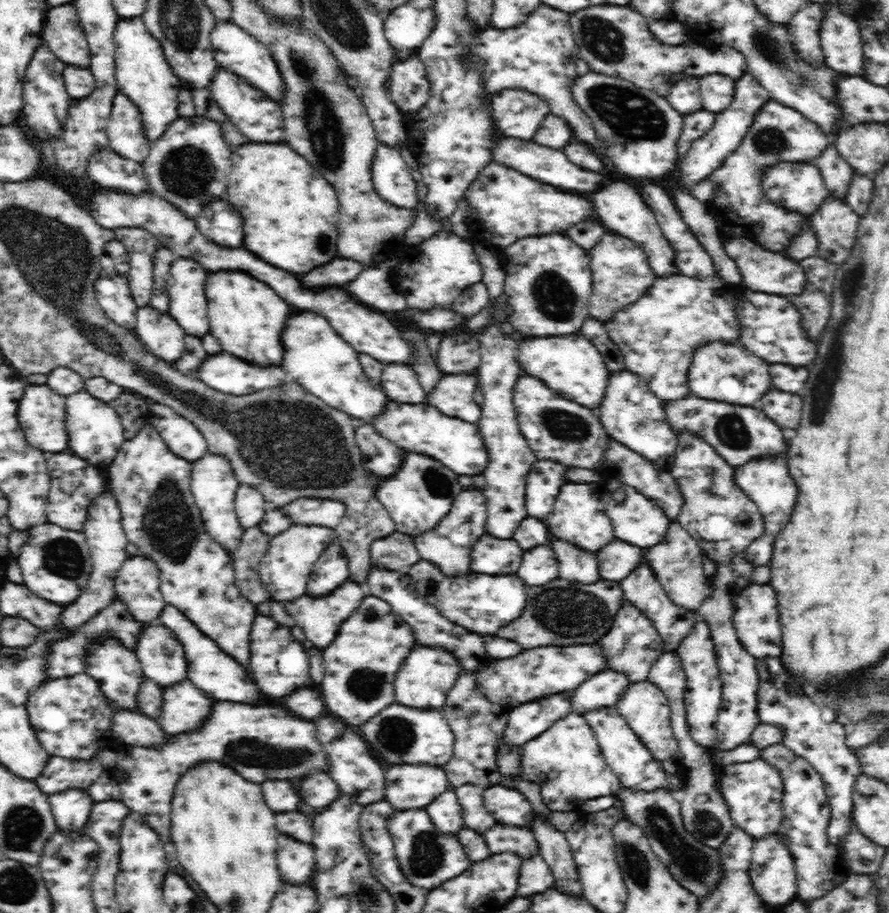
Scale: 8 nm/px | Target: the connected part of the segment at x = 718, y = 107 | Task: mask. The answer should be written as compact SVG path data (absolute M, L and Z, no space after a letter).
M710 74L698 78L702 109L711 113L722 112L730 106L735 95L735 80L724 74Z

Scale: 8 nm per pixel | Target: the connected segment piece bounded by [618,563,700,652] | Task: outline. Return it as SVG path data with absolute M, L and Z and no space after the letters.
M644 563L638 566L636 570L633 570L630 576L618 583L627 602L639 608L646 618L652 622L652 625L659 633L660 639L664 642L665 651L674 652L679 643L690 634L692 627L700 621L696 611L690 611L673 604L661 582L658 582L658 579L654 577L653 570L648 565L644 566Z

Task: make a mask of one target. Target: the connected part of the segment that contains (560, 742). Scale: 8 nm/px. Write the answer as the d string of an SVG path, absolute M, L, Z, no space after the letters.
M578 712L566 714L521 750L521 770L528 782L540 782L542 801L550 810L578 809L582 802L617 794L619 778L607 765L593 730Z

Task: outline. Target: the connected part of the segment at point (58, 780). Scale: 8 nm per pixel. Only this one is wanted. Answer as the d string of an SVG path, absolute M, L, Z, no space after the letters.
M50 758L48 766L44 768L42 776L36 778L38 788L48 794L56 794L70 790L70 788L88 788L104 770L100 762L86 760L86 762L70 762L68 758Z

